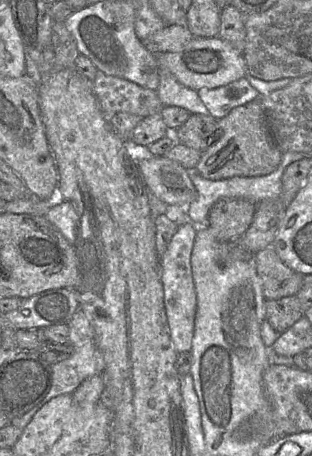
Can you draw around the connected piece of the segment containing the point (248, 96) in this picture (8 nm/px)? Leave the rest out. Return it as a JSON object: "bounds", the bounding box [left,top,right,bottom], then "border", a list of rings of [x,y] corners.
{"bounds":[197,78,260,120],"border":[[[240,78],[218,88],[202,88],[197,93],[215,120],[220,120],[235,107],[260,98],[259,92],[246,78]]]}

